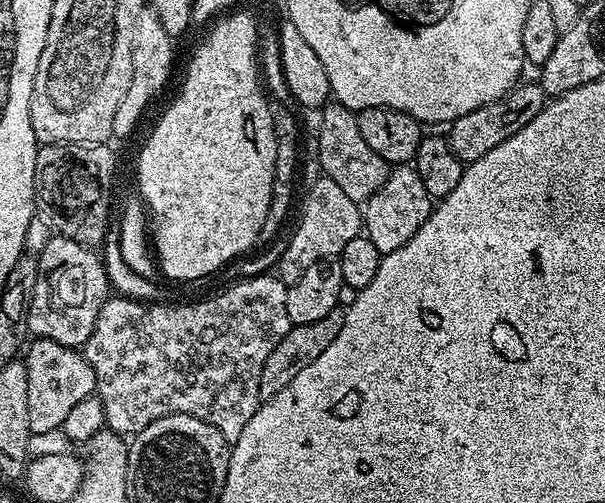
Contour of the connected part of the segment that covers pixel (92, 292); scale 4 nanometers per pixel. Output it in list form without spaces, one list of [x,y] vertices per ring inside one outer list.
[[[54,234],[38,253],[34,294],[28,298],[29,333],[67,348],[83,349],[94,330],[94,322],[98,322],[98,310],[102,310],[109,295],[110,283],[103,259],[85,244]]]

